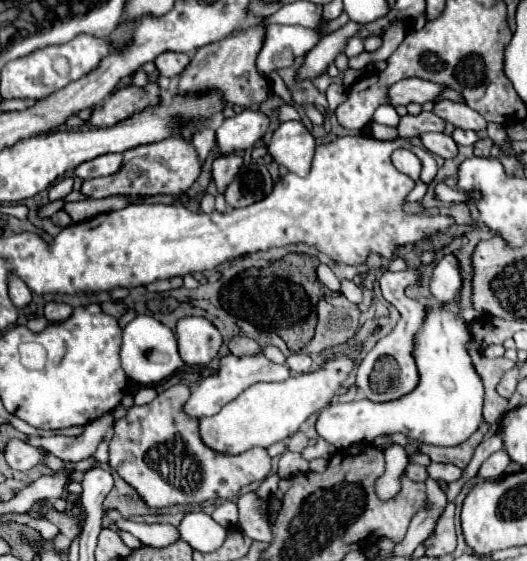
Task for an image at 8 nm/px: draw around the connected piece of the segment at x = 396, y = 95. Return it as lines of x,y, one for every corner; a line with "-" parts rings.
406,78
388,90
388,98
390,98
392,106
398,106
398,104
408,106
410,102
416,102
416,104
436,102
444,88
446,86
436,84
436,82
428,82
422,78

